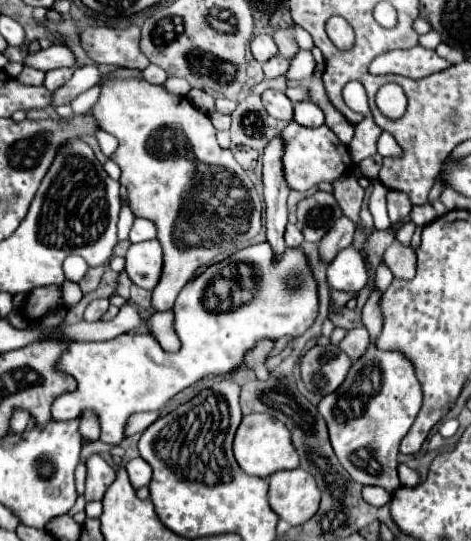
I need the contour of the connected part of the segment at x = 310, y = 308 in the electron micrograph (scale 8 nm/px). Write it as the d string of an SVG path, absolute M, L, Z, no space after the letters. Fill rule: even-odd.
M268 242L248 246L248 248L232 254L226 262L208 266L200 276L196 276L190 284L186 284L182 288L182 292L178 294L176 304L174 304L174 328L176 328L176 336L180 338L180 344L182 344L178 352L164 352L152 332L144 332L144 334L128 332L128 334L122 334L108 342L76 342L70 348L66 348L66 354L62 354L62 360L58 360L60 362L58 368L62 368L62 372L70 374L78 382L78 388L76 388L76 392L62 394L54 402L52 418L54 420L72 420L72 418L80 418L86 410L92 410L98 416L98 422L102 428L100 440L106 444L112 444L112 446L120 444L124 438L124 424L130 414L160 410L172 396L176 396L184 388L196 384L198 380L202 380L210 374L230 374L230 372L240 370L244 364L246 352L250 352L250 348L254 348L254 344L258 340L264 340L264 338L278 340L282 336L298 338L314 324L316 316L318 316L318 288L316 288L316 278L310 270L304 250L286 248L282 258L274 258L274 250L270 248ZM228 262L248 262L254 266L254 270L260 278L258 294L252 300L248 300L246 304L238 306L236 310L222 312L222 314L206 314L206 306L202 302L204 292L206 292L206 276L218 274L218 270L222 266L226 266Z

